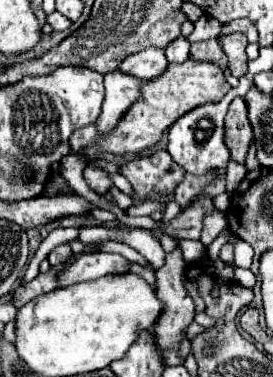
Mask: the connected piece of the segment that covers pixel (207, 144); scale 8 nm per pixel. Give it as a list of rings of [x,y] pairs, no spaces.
[[[230,90],[226,98],[218,102],[206,102],[206,106],[198,106],[198,110],[190,110],[190,114],[184,114],[182,118],[178,118],[178,122],[174,122],[174,126],[170,126],[168,152],[174,158],[174,162],[186,168],[186,172],[206,174],[210,170],[216,170],[218,174],[222,174],[226,170],[226,164],[230,160],[230,150],[224,142],[224,118],[234,96],[236,92]]]

